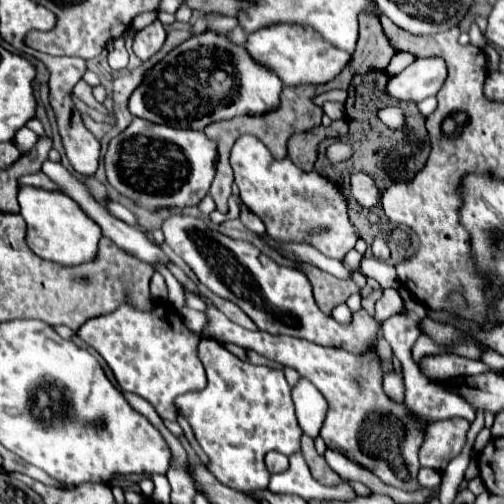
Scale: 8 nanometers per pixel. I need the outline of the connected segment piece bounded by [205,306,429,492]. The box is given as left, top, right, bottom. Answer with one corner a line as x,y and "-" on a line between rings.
215,306
207,308
207,314
209,314
211,322
205,328
205,334
213,334
221,342
233,342
241,348
255,350
255,352
267,356
269,360
279,362
282,366
291,366
303,378
311,380
319,388
319,392
325,396
325,400
329,404
327,418
325,418
323,428
321,428
321,436
323,436
327,448
333,448
333,450
341,452
343,456
347,456
349,460
353,460
355,464
367,468
385,484
403,488
407,492
415,492
421,488
417,484
417,472
419,472
419,456
417,454
419,454
421,442
425,440
429,424
425,420
417,418
407,408
405,402
395,402
383,392
383,366
381,366
381,358
377,354
375,356
361,356
361,354
355,356
355,354
345,352
345,350
325,348
325,346
319,346
319,344
313,344
313,342
307,342
301,338
293,338
293,336
273,336
273,334
261,332
261,330
249,332
233,322
229,322

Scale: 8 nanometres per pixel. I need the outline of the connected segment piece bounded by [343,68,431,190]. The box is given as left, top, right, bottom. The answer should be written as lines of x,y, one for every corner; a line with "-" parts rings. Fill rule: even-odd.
373,68
367,74
355,76
347,90
349,98
345,104
347,110
345,120
349,124
349,134
343,140
347,140
353,148
351,170
367,172
375,180
379,190
387,188
397,180
413,178
423,168
431,150
429,134
425,130
425,116
419,114
415,102
397,102
397,98
389,98
389,94
385,94
387,82
389,82
389,74
377,68
-
387,106
397,106
403,110
405,126
401,130
391,130
377,118
377,112

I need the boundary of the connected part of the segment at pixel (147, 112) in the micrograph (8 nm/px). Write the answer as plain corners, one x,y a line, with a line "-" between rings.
207,30
203,34
193,34
181,46
171,50
163,62
145,76
145,82
129,100
129,112
155,124
203,130
217,120
275,110
281,88
281,78
253,62
243,46
233,44
225,34

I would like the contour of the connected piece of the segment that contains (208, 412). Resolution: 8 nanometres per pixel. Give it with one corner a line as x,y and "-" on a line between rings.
201,340
197,356
207,372
207,388
179,396
175,408
185,416
197,442
209,456
207,470
221,484
253,496
257,488
267,488
269,484
263,460
267,452
275,450
287,456
299,452
303,430
297,424
291,386
283,370
243,362
217,340

